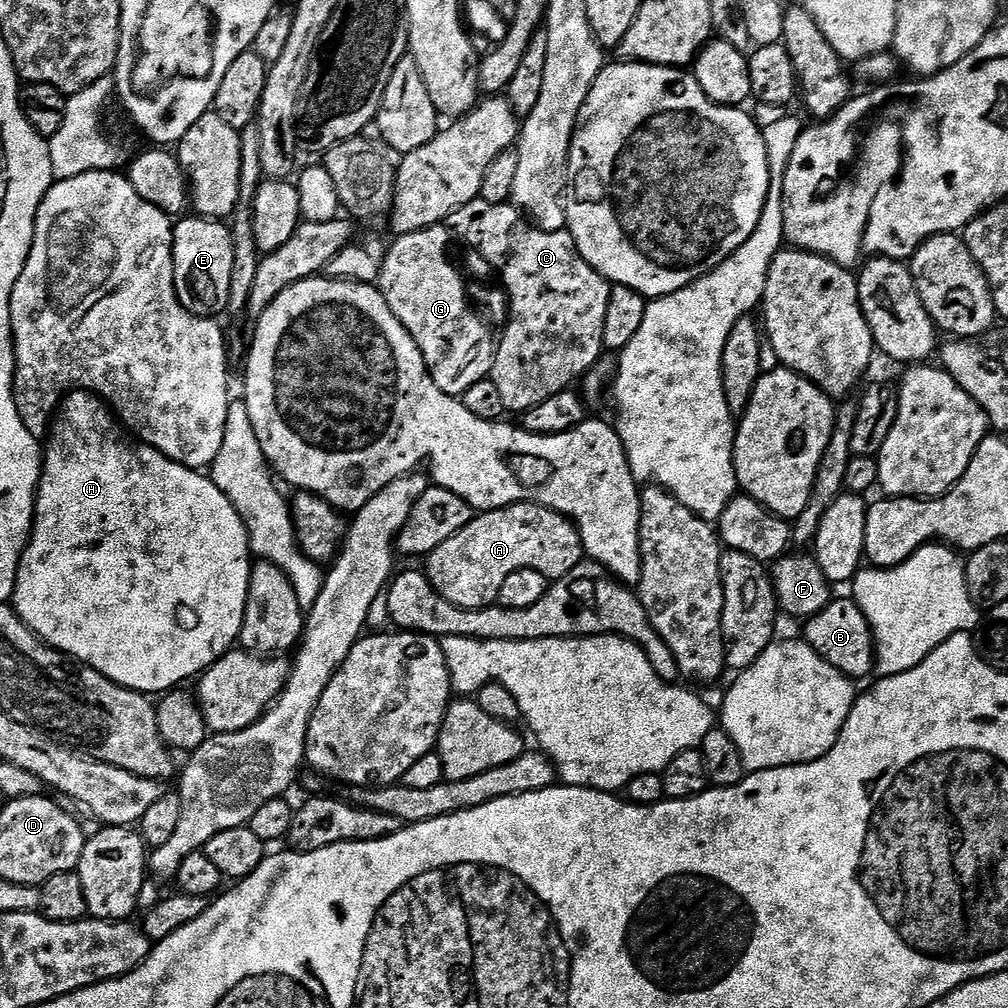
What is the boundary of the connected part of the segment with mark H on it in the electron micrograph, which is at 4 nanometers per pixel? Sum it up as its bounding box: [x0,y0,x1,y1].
[10,390,252,694]

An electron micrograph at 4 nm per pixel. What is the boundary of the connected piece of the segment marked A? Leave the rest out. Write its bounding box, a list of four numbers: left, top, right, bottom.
[426,502,584,608]

